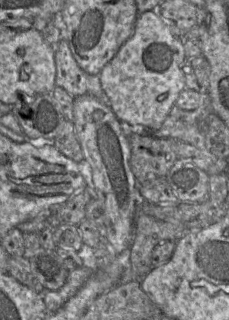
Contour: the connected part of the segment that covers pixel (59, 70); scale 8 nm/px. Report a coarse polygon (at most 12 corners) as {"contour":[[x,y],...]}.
{"contour":[[68,41],[52,45],[55,84],[108,105],[99,75],[83,71]]}

